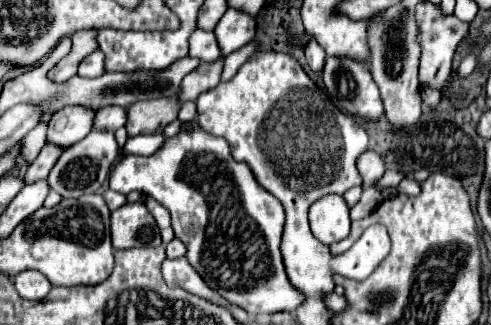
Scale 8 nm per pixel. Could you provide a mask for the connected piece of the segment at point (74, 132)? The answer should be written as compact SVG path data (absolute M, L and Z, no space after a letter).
M76 106L58 110L48 122L48 142L64 148L80 142L92 130L94 114L96 112L88 112L88 108L76 108Z

